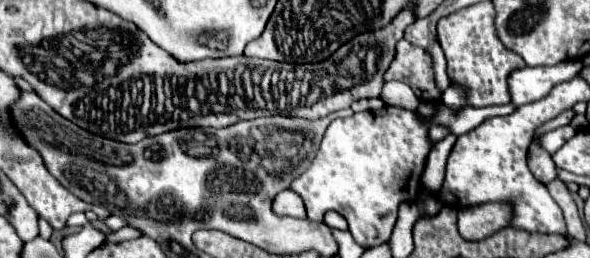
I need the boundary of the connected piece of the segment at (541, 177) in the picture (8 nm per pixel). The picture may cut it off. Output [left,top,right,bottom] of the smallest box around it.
[528,144,556,184]

